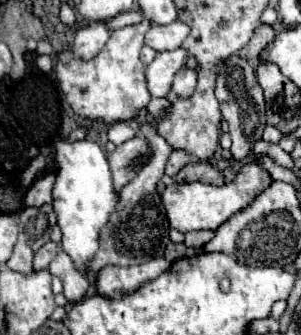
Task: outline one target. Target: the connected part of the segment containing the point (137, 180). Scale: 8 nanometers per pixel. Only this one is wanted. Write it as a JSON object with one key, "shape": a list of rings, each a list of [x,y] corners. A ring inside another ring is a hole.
{"shape":[[[150,123],[140,125],[140,137],[144,137],[152,147],[152,161],[120,191],[120,201],[108,221],[108,225],[100,231],[100,249],[92,261],[88,261],[88,271],[96,273],[106,265],[138,265],[144,261],[150,261],[154,257],[164,257],[166,245],[168,245],[168,217],[164,211],[164,205],[160,201],[160,195],[156,191],[156,185],[160,177],[164,175],[166,159],[172,153],[172,147],[156,133],[156,129]]]}

